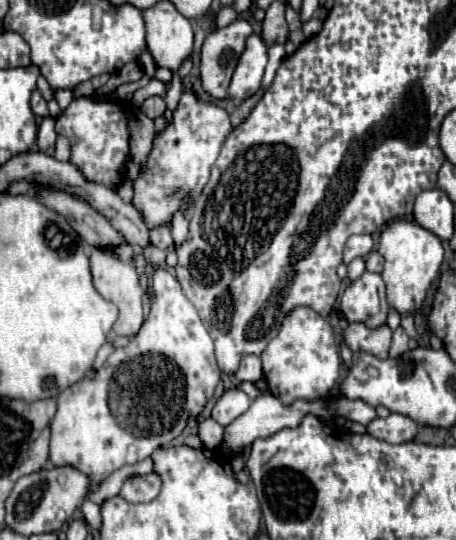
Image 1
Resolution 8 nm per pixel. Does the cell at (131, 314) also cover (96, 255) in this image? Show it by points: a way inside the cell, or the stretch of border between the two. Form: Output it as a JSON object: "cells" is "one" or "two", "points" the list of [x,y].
{"cells":"one","points":[[115,285]]}

